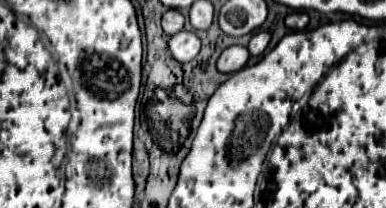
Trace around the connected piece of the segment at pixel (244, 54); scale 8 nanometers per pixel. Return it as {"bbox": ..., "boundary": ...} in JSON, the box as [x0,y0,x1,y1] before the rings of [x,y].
{"bbox":[217,45,249,73],"boundary":[[[233,45],[233,47],[227,47],[219,61],[217,61],[217,69],[221,73],[235,73],[239,69],[243,69],[243,65],[247,63],[249,59],[249,51],[247,47],[241,47],[241,45]]]}

